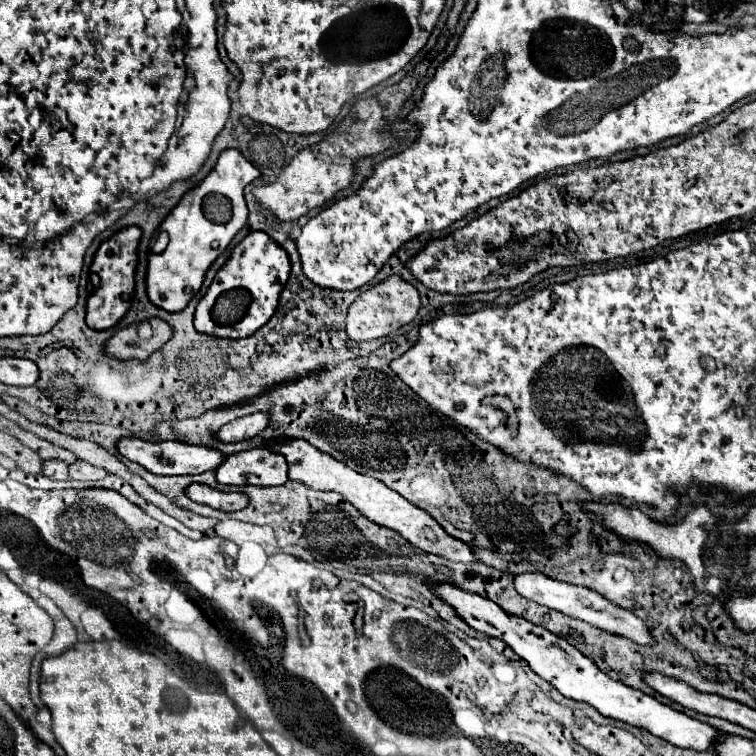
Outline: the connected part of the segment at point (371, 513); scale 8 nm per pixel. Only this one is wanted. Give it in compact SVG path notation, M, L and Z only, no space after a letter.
M291 440L283 444L275 444L275 452L281 452L289 464L289 478L299 480L315 490L335 490L343 494L363 516L373 520L375 524L381 524L385 528L395 530L401 534L409 544L415 548L421 548L425 552L437 554L441 558L453 560L453 562L475 562L475 552L469 544L463 544L459 538L449 536L443 526L425 510L417 508L409 500L405 500L395 490L387 488L381 480L375 480L371 476L363 476L343 464L341 460L335 460L333 456L327 456L325 452L319 452L315 446L307 444L307 440Z

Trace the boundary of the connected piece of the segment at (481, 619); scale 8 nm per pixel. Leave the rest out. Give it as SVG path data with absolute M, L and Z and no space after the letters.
M441 584L435 594L439 594L445 602L449 602L457 614L477 632L483 632L487 636L503 640L507 646L513 648L513 652L523 658L533 672L537 672L543 680L551 682L563 696L573 698L577 702L587 702L593 708L597 708L603 716L621 720L625 724L637 726L645 732L651 732L653 736L667 740L669 744L677 748L689 748L697 752L707 752L715 748L715 736L721 736L721 730L715 730L713 726L689 718L685 712L679 712L667 704L661 704L649 694L643 694L641 690L635 690L631 686L625 686L617 680L611 680L607 674L603 674L587 656L583 656L573 644L569 644L565 638L555 636L553 632L531 624L519 616L511 616L503 612L495 602L481 598L477 594L463 592L459 588L453 588L449 584Z

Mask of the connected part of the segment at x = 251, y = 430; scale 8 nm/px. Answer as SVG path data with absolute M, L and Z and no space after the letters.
M257 412L257 414L251 414L251 416L243 416L243 418L237 418L229 424L225 424L217 438L223 440L223 442L239 442L239 440L249 440L249 438L255 438L259 432L263 432L263 428L267 428L269 424L269 416L267 412Z

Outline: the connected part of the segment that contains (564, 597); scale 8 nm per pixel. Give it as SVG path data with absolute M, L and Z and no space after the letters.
M527 572L527 574L515 576L515 588L521 596L525 596L525 598L541 604L541 606L547 606L551 610L557 610L565 616L583 620L583 622L587 622L587 624L591 624L599 630L611 632L615 636L629 638L635 644L641 644L641 646L653 646L655 644L655 638L651 636L651 630L647 628L647 624L643 624L643 620L639 620L633 612L609 602L603 594L599 594L591 588L575 586L575 584L569 584L569 582L557 582L557 580L547 578L545 574L537 574L537 572Z

